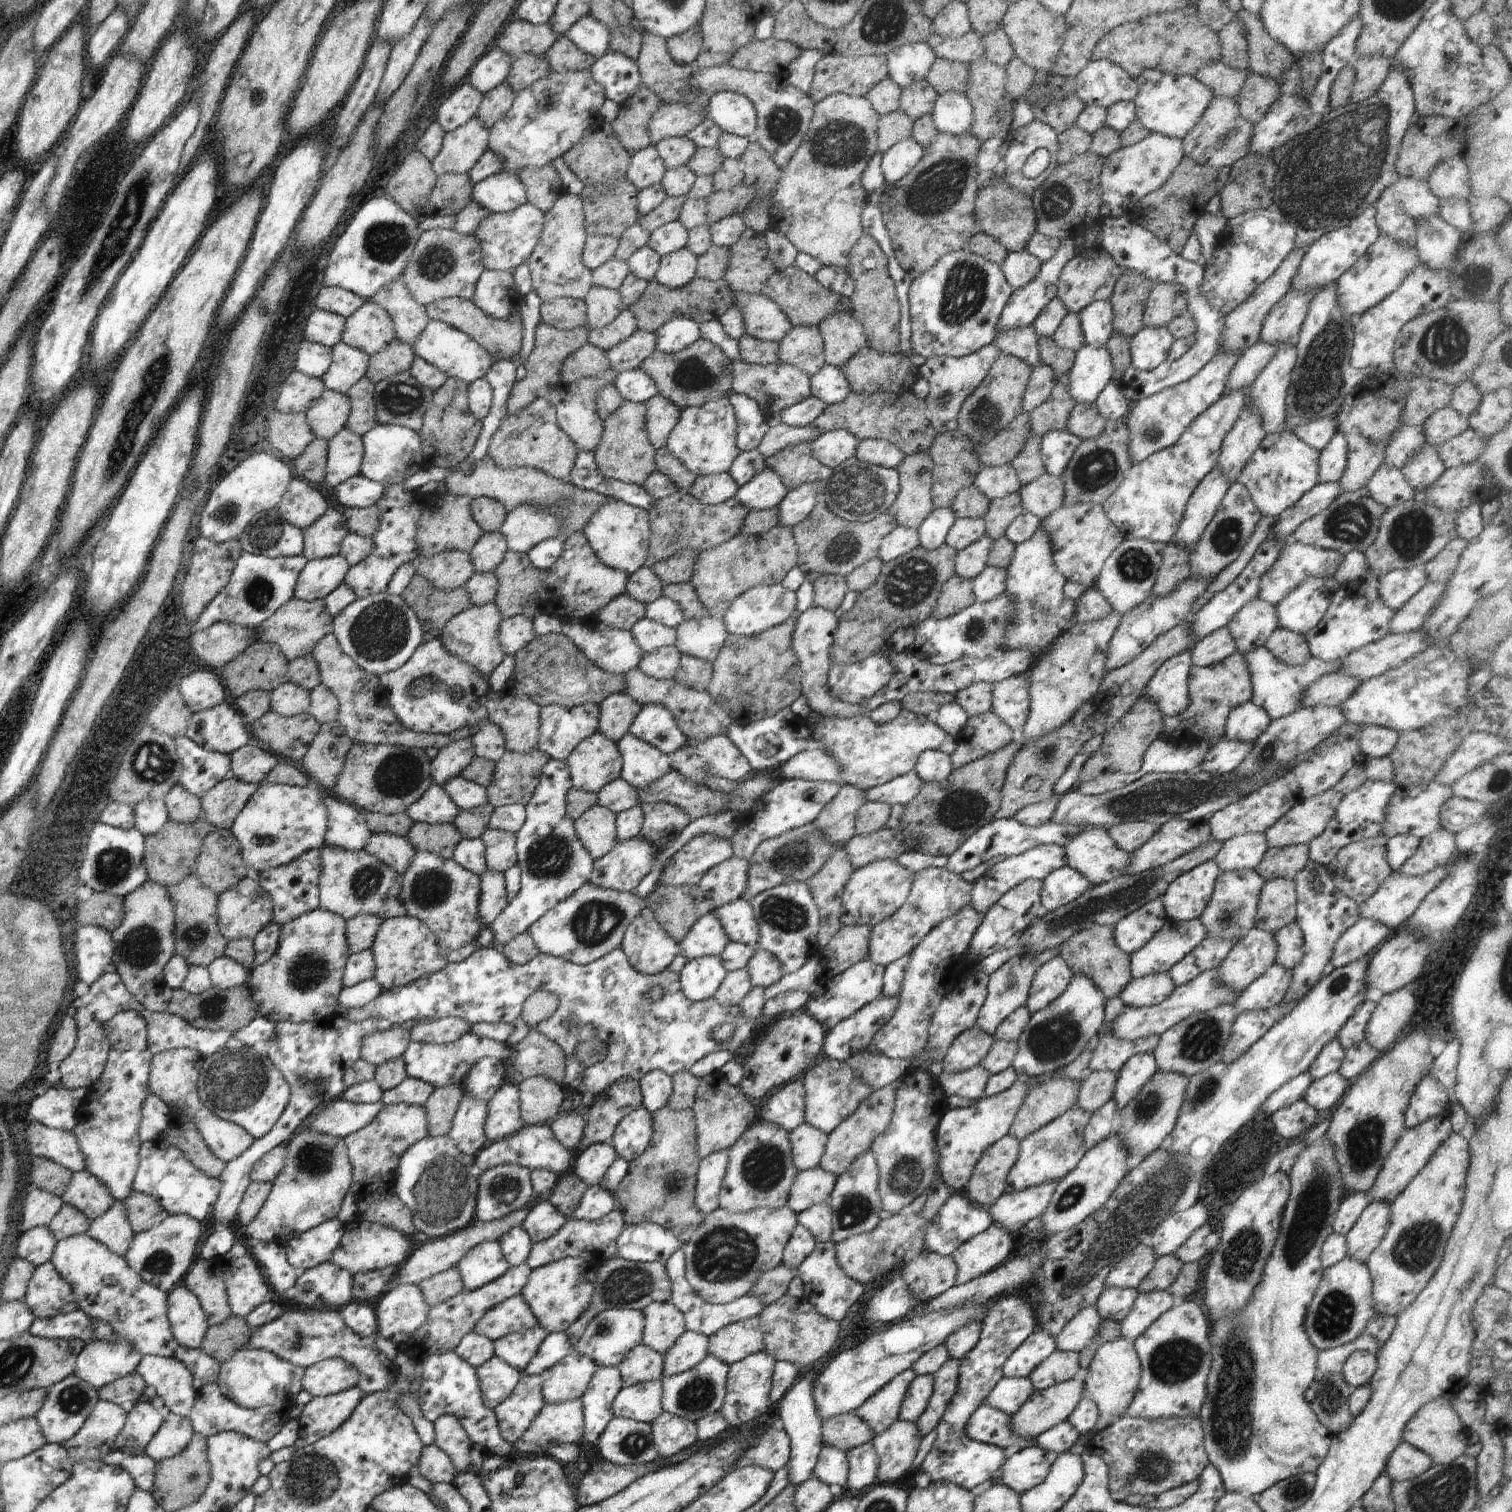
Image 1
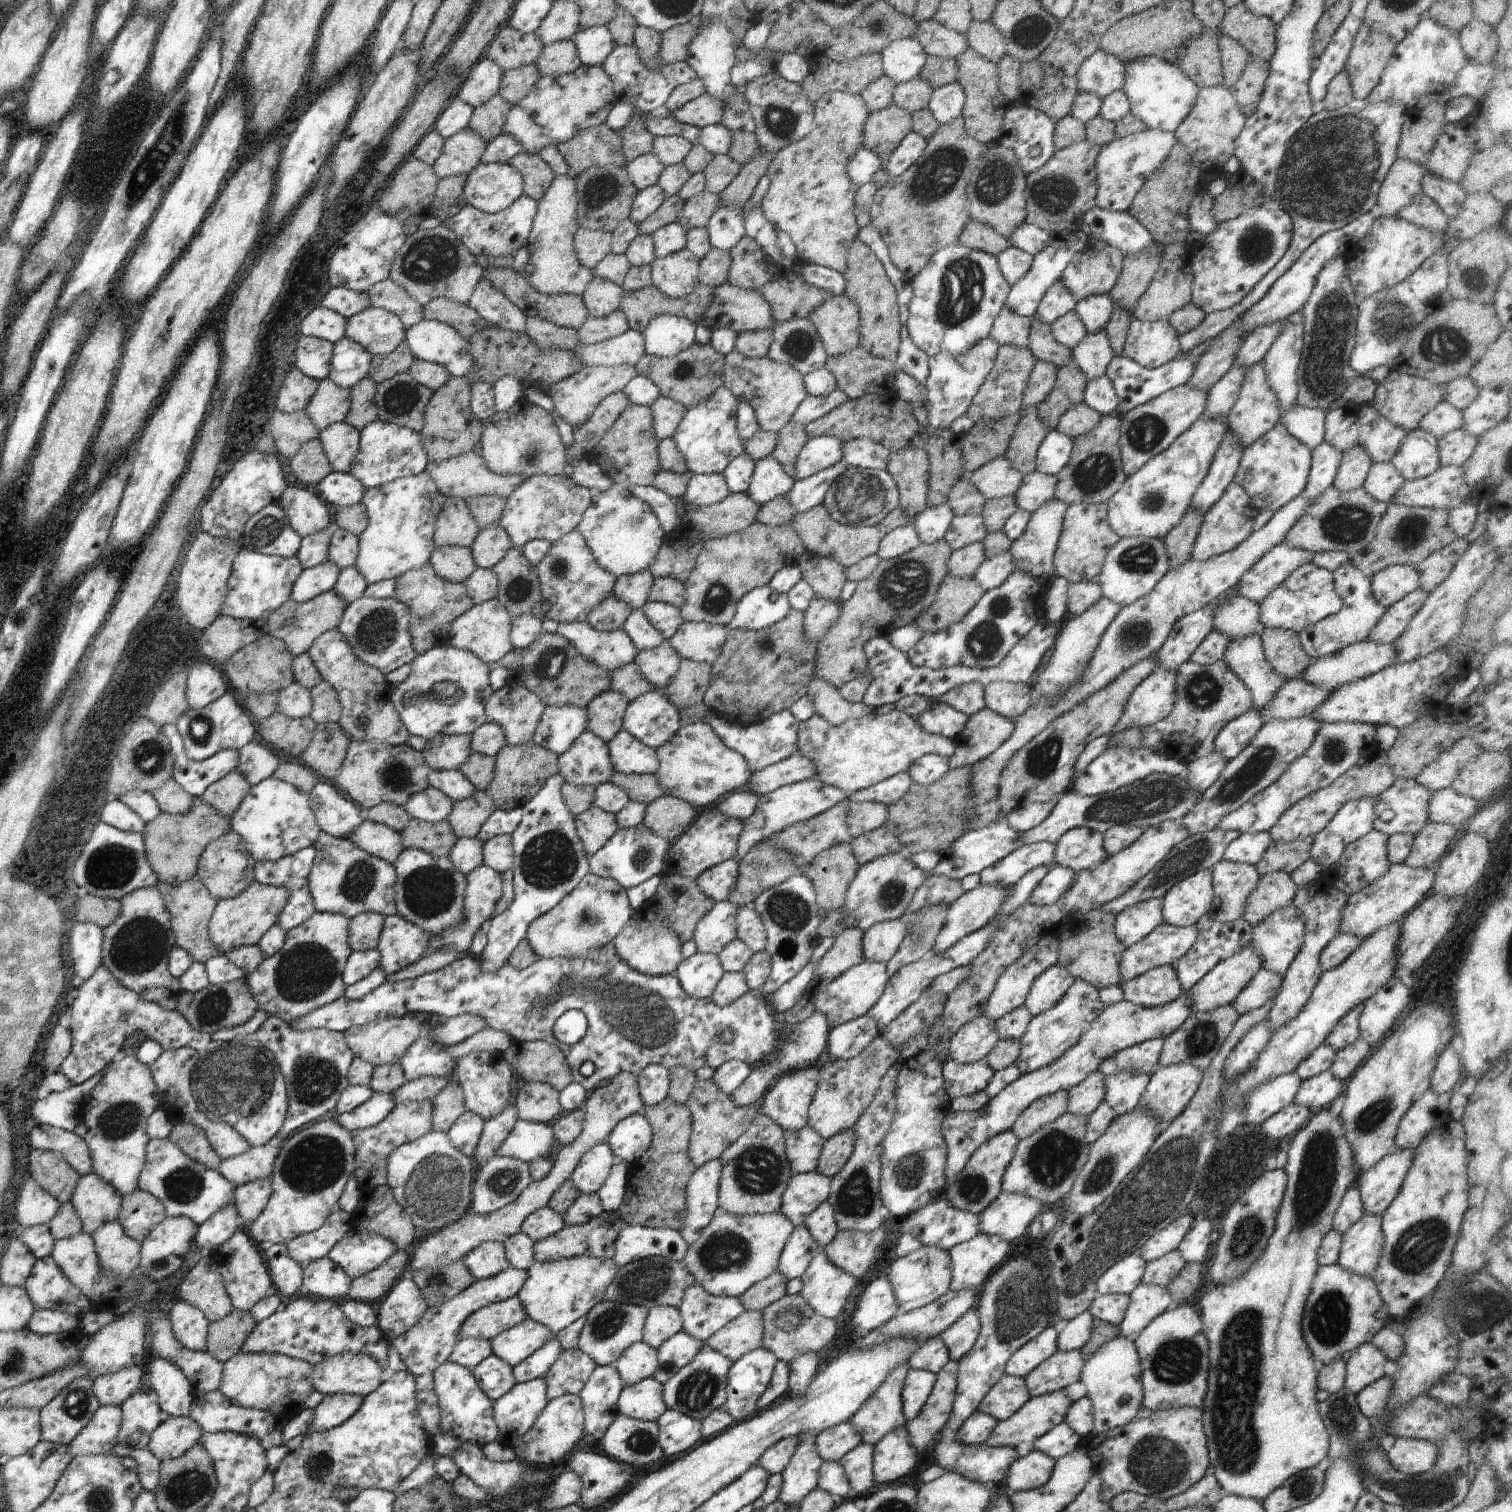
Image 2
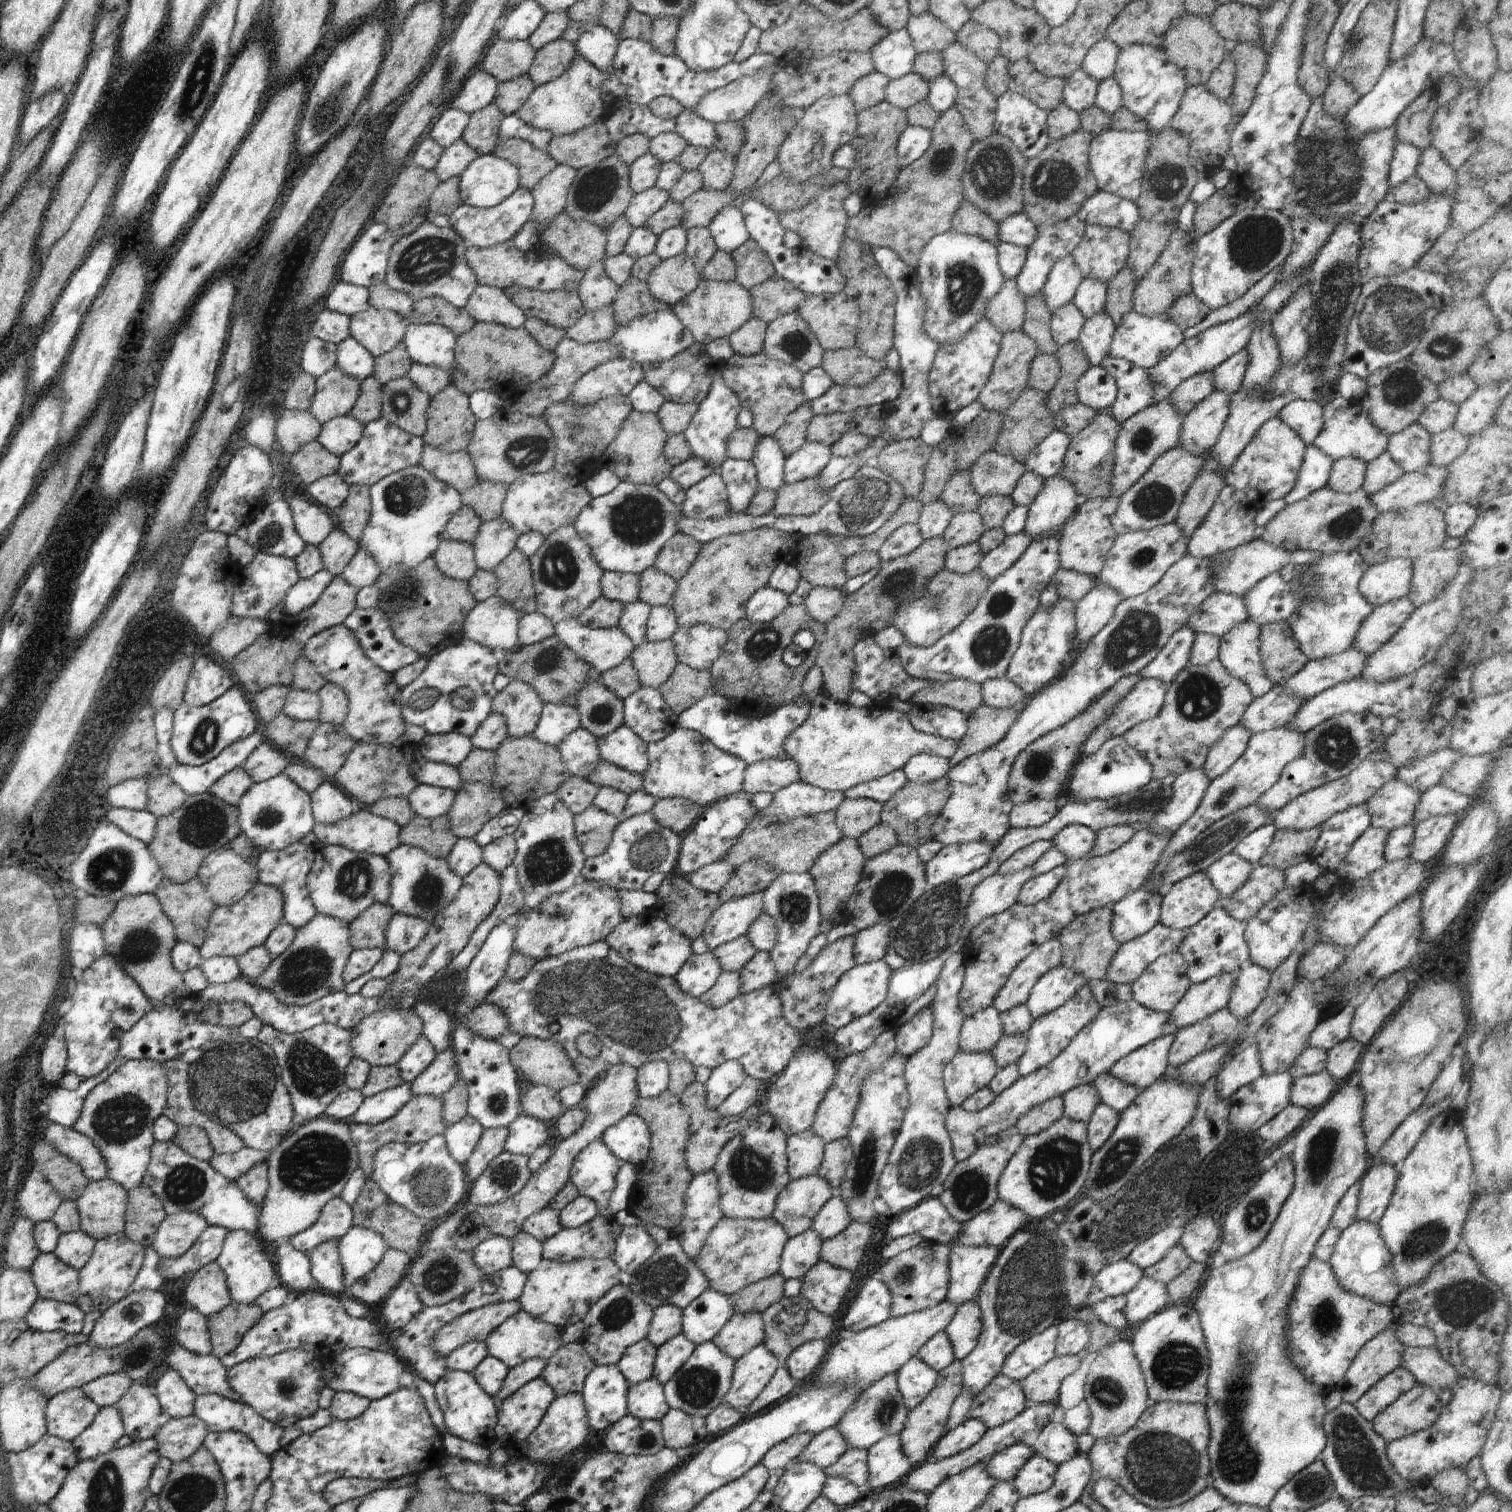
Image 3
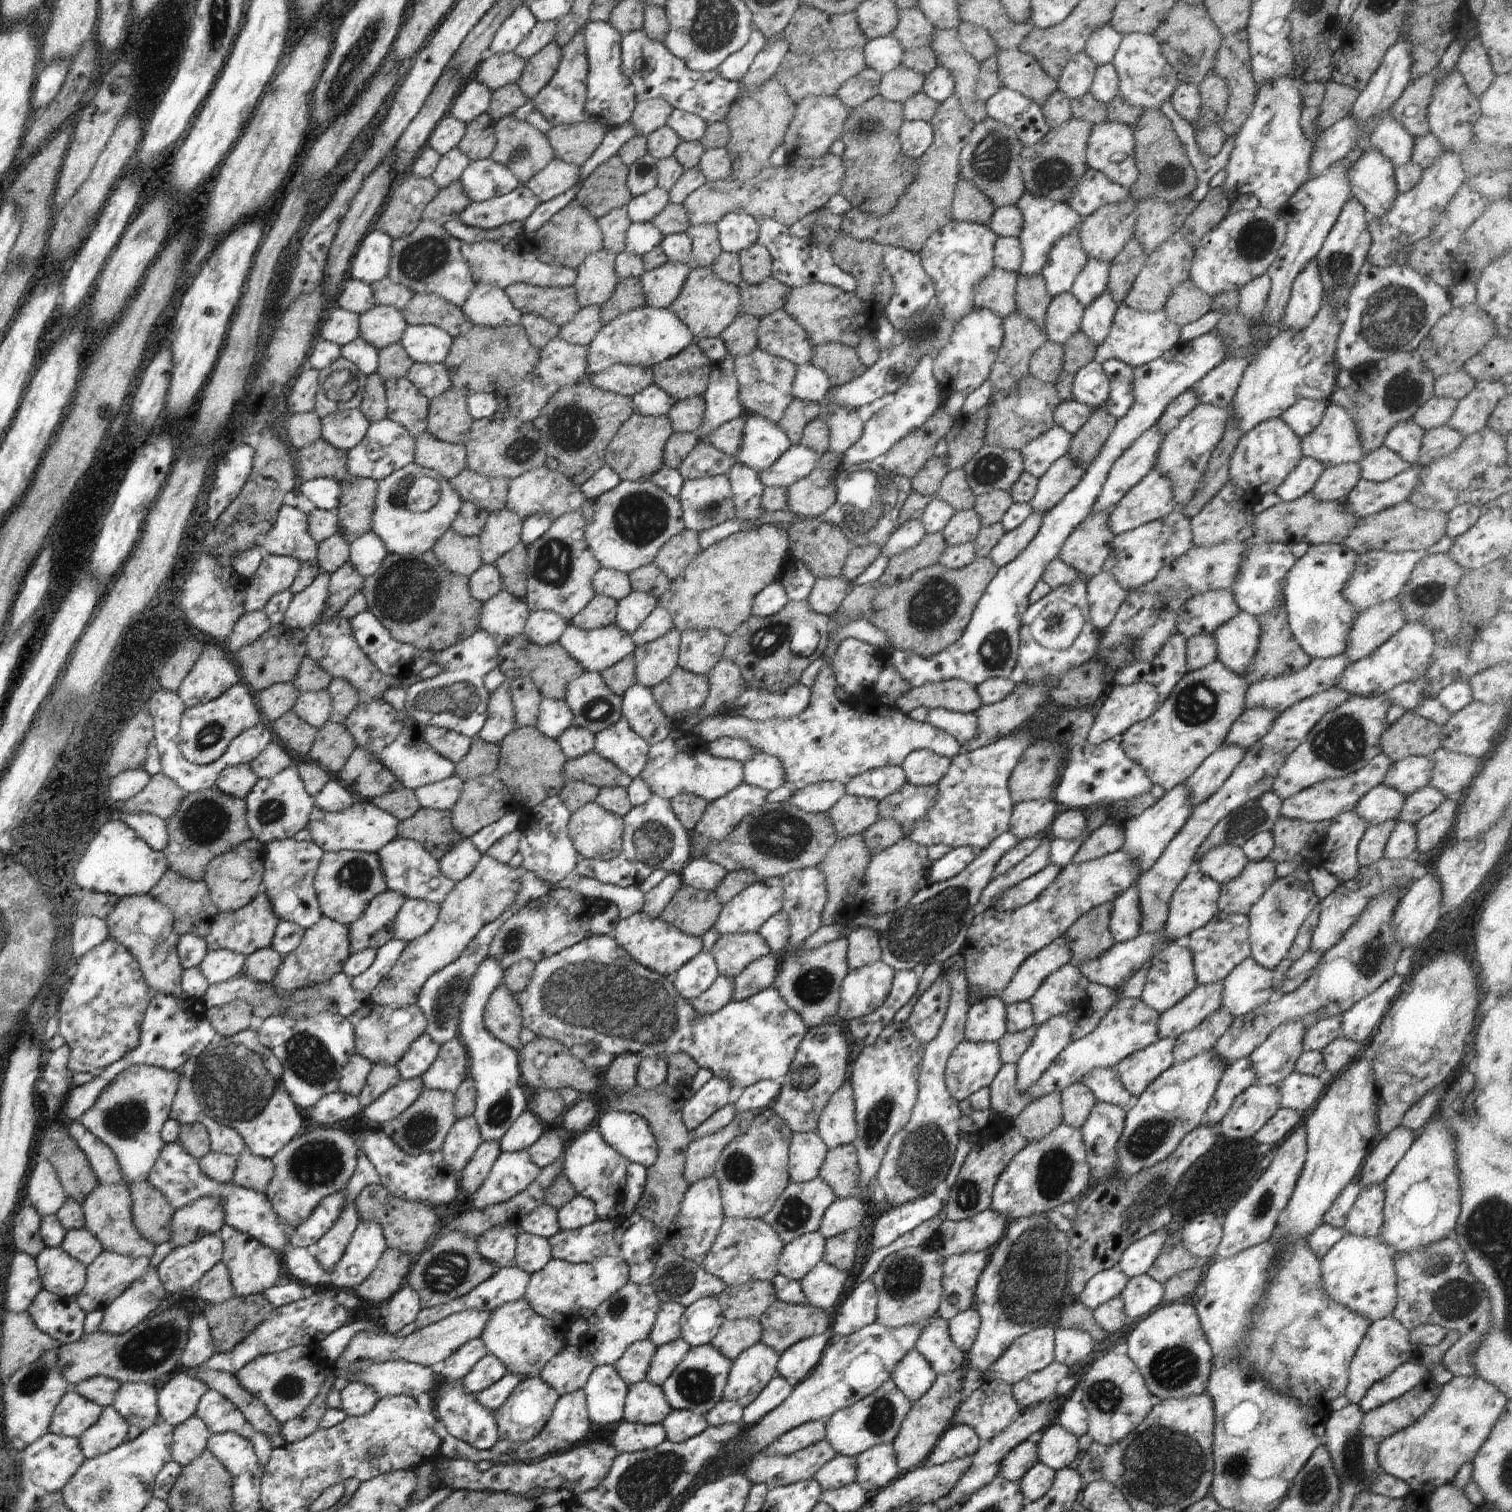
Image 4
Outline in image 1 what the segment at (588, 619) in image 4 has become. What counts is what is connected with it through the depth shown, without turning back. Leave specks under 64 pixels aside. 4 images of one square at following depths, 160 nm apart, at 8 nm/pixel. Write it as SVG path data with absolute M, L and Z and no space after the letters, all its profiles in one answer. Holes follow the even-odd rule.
M625 592L601 608L595 618L615 629L631 630L635 622L645 617L645 604L630 598Z

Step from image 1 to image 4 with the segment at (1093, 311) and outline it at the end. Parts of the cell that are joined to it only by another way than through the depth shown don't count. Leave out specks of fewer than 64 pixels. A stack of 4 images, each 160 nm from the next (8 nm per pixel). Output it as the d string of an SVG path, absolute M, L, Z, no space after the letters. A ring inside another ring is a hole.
M1088 260L1082 268L1076 282L1071 289L1071 294L1084 307L1089 306L1107 289L1109 263L1102 260Z

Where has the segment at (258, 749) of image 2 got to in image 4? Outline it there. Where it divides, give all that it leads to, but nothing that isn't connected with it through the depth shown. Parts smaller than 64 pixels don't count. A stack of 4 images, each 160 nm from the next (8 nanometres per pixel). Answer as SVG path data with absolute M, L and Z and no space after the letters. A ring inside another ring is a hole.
M274 742L268 746L254 759L249 762L251 769L259 779L269 779L276 773L287 769L294 763L294 758L285 748Z

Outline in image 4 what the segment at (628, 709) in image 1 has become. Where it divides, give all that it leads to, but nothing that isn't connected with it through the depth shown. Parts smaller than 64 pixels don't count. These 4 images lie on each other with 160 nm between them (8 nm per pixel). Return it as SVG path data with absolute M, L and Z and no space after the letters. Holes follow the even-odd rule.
M585 671L582 676L572 680L565 688L564 701L572 712L574 725L586 728L595 736L623 718L622 698L613 694L604 683L601 674L595 671Z

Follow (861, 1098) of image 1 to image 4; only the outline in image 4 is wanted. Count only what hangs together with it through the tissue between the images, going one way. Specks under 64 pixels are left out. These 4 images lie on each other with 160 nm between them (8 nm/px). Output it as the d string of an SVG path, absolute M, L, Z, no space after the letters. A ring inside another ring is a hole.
M848 1076L840 1089L834 1092L818 1120L816 1132L827 1149L854 1143L857 1132L855 1104L850 1076Z

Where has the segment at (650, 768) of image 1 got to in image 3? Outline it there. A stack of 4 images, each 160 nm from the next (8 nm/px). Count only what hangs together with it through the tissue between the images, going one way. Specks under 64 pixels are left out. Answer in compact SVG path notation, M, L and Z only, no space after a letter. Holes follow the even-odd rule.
M625 724L609 735L597 739L602 759L618 768L642 775L649 765L647 743Z

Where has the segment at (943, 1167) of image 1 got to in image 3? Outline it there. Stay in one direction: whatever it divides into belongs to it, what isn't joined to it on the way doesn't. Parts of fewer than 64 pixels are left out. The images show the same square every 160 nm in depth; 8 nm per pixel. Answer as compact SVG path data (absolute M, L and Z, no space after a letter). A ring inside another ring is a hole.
M1133 998L1126 1002L1102 1007L1095 1019L1087 1024L1067 1044L1067 1047L1050 1064L1040 1067L1028 1076L1020 1077L1006 1090L995 1095L992 1104L971 1113L961 1106L952 1107L947 1114L945 1127L950 1135L956 1160L965 1161L991 1136L1013 1127L1020 1116L1031 1108L1080 1085L1090 1085L1102 1073L1108 1072L1118 1060L1137 1048L1178 1030L1170 1013L1161 1013L1138 1004Z

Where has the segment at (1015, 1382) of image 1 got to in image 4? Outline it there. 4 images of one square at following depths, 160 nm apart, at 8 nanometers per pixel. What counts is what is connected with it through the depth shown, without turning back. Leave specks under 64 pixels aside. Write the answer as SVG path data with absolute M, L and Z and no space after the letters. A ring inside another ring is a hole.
M984 1380L982 1386L960 1404L952 1424L970 1426L981 1441L991 1440L1018 1420L1021 1410L1012 1394L1012 1385Z

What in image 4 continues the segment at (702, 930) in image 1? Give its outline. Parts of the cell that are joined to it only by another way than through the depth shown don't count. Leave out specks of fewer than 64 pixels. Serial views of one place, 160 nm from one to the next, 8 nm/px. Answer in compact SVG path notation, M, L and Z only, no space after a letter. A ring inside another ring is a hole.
M781 878L760 879L723 905L714 928L719 936L756 933L770 916L782 911L782 902Z

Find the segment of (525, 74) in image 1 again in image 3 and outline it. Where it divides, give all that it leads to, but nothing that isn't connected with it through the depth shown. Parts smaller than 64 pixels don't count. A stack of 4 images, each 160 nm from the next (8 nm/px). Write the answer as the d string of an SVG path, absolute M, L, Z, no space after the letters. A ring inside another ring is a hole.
M527 74L498 83L493 103L503 112L504 116L512 115L522 108L534 89L534 83Z

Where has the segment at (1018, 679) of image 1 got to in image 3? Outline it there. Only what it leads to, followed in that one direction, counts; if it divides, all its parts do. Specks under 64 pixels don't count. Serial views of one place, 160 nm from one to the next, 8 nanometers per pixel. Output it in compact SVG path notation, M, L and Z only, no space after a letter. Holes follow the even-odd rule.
M1006 677L988 679L981 684L981 695L984 705L992 708L1010 708L1028 698L1024 691Z

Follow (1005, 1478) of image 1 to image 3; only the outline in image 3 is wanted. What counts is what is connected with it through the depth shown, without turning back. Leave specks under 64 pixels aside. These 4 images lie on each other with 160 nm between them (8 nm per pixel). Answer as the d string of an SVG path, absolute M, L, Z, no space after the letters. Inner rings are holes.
M1032 1455L1011 1480L1022 1497L1037 1495L1049 1489L1055 1481L1057 1466L1047 1458Z

